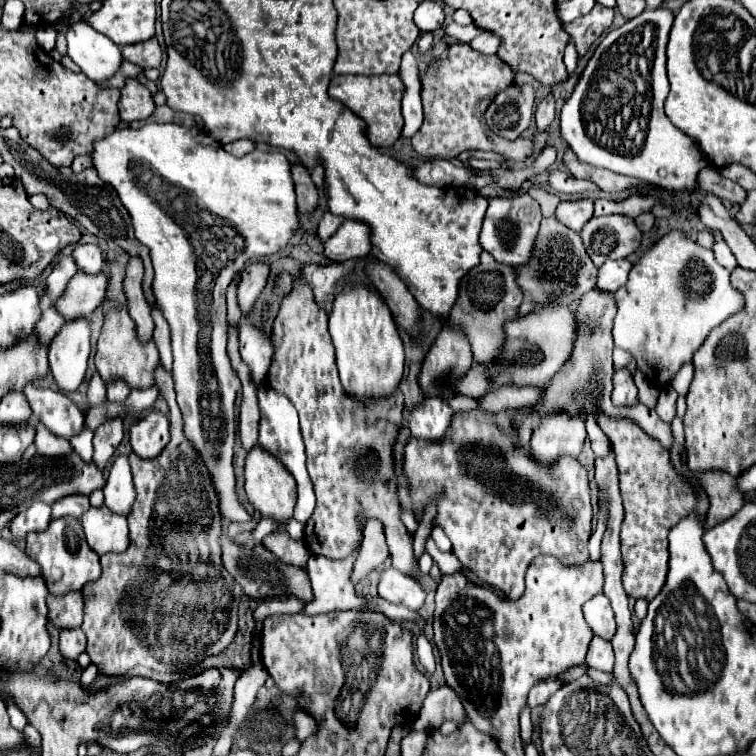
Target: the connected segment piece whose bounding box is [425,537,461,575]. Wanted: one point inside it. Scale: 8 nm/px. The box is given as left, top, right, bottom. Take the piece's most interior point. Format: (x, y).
(447, 563)

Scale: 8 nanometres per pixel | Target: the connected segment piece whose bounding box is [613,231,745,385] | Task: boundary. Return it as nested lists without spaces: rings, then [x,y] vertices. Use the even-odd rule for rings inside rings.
[[[669,231],[649,251],[645,251],[637,263],[633,263],[633,267],[629,271],[629,281],[621,287],[621,291],[615,293],[615,301],[617,301],[617,315],[613,321],[615,347],[629,351],[637,361],[637,369],[641,373],[645,373],[651,381],[657,379],[661,385],[667,385],[675,377],[675,373],[681,369],[681,365],[691,361],[693,353],[701,347],[701,343],[705,341],[705,337],[711,333],[713,327],[717,327],[727,317],[739,313],[745,305],[743,295],[729,285],[729,271],[715,261],[713,251],[691,241],[683,231]],[[687,265],[705,265],[707,267],[707,271],[711,275],[709,283],[707,283],[707,287],[711,287],[711,291],[707,295],[697,297],[697,295],[687,293],[687,289],[685,289]]]

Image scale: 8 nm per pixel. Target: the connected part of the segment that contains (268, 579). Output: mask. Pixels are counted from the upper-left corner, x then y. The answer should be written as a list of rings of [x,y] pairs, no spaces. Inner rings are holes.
[[[223,531],[223,535],[221,535],[221,559],[223,559],[223,565],[225,565],[229,575],[239,575],[239,573],[243,575],[243,585],[247,587],[243,591],[247,597],[263,599],[267,595],[283,591],[283,593],[291,593],[291,595],[295,593],[297,597],[301,597],[309,603],[309,575],[305,573],[305,569],[277,561],[273,557],[273,553],[269,549],[265,549],[261,543],[251,545],[251,547],[241,547],[241,545],[233,543],[227,537],[227,533]]]

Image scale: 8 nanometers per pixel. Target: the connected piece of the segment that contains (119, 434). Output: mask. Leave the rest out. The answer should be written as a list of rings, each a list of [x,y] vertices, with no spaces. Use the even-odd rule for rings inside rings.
[[[121,419],[103,423],[101,427],[97,427],[95,439],[93,439],[93,461],[99,467],[105,467],[107,459],[115,453],[121,439],[123,439],[123,421]]]

